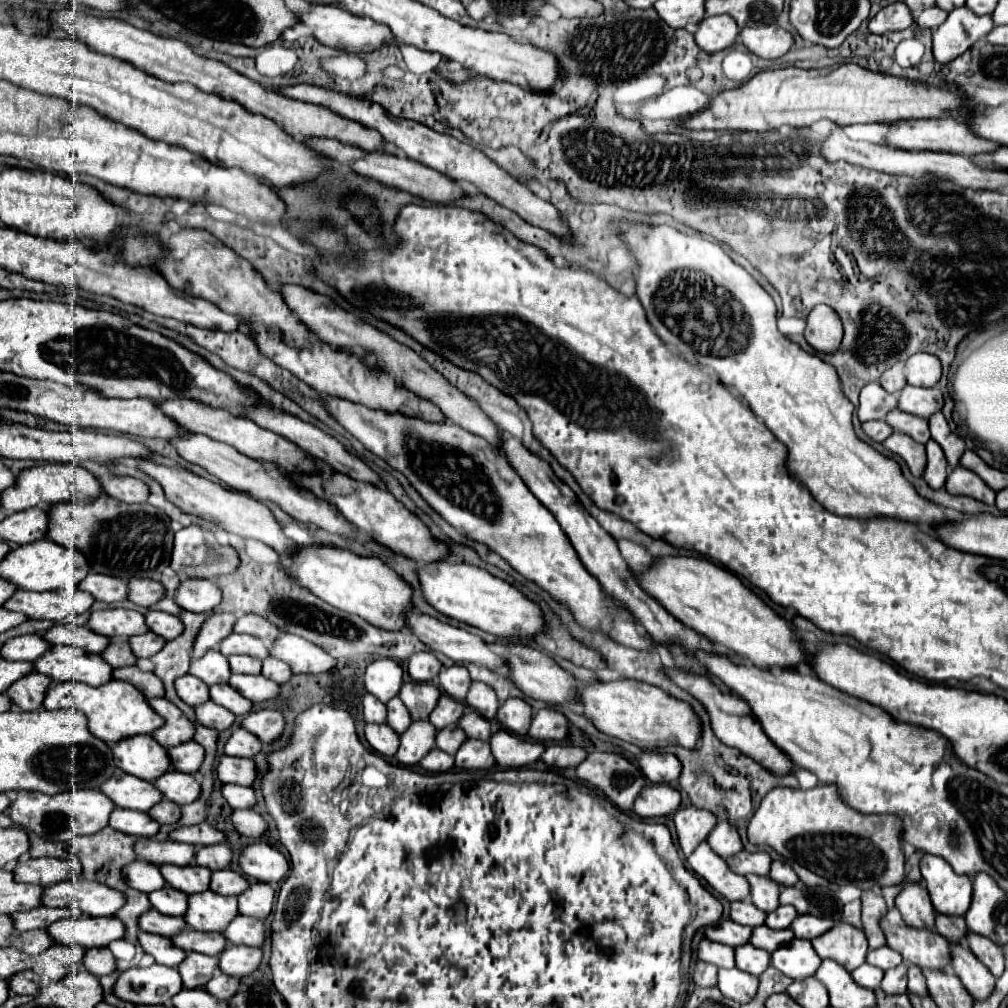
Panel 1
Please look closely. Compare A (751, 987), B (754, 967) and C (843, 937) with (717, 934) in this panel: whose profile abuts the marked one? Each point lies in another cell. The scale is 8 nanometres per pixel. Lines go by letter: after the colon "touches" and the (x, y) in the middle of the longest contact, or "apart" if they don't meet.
A: apart
B: touches (742, 943)
C: apart

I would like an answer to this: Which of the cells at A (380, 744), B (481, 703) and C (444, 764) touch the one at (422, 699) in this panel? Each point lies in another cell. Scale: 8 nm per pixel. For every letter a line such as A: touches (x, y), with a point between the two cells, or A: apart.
A: apart
B: apart
C: apart

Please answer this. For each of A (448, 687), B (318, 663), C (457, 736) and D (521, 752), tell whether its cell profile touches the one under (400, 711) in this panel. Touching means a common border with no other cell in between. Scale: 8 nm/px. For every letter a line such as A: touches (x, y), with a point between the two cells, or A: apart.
A: apart
B: apart
C: apart
D: apart

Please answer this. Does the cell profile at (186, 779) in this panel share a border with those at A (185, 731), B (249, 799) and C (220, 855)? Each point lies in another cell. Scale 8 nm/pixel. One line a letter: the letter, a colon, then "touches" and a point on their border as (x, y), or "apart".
A: apart
B: apart
C: apart

